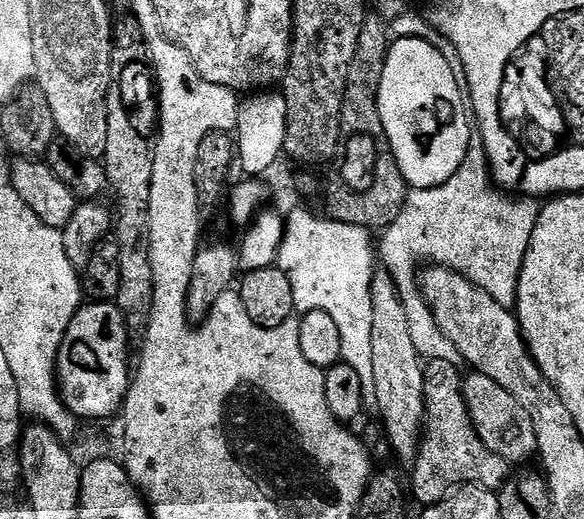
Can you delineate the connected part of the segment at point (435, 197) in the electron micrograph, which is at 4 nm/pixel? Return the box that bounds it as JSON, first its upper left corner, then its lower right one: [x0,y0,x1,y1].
[379,141,542,361]

